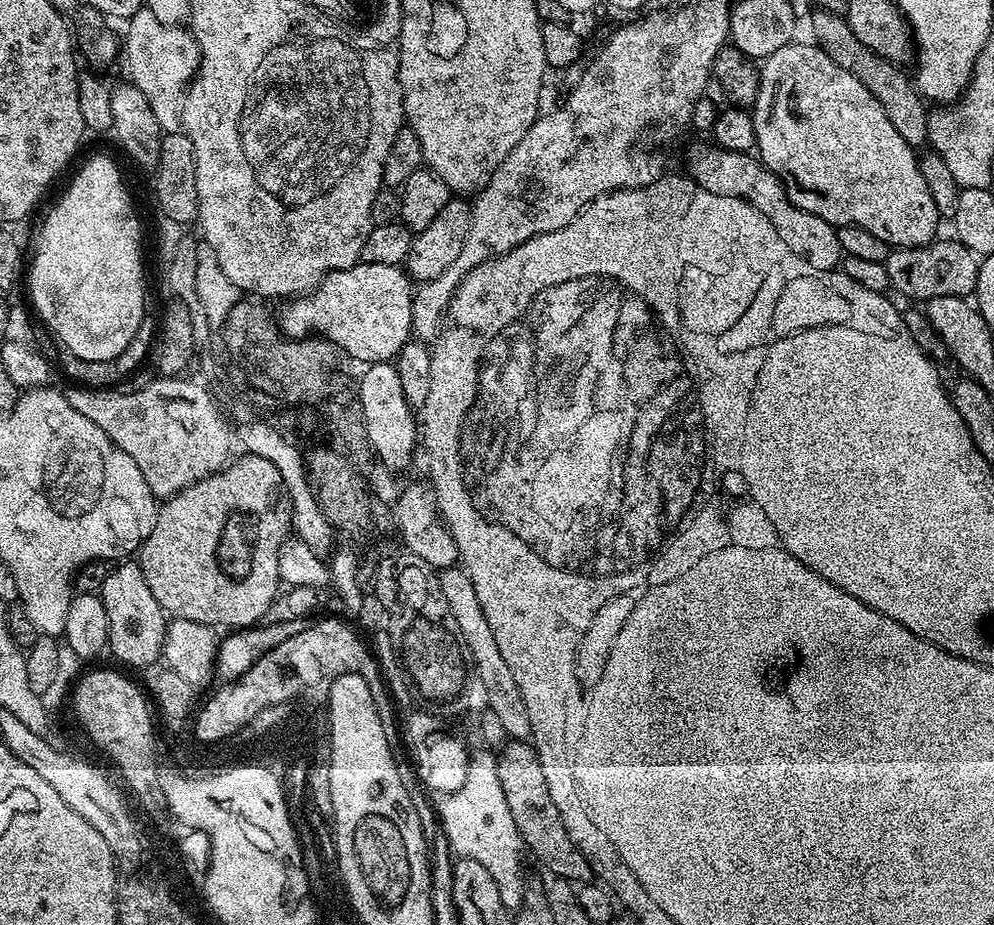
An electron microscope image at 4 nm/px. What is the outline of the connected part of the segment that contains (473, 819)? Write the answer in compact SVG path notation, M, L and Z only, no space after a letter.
M477 747L469 755L466 778L462 786L457 792L447 793L441 800L444 801L438 804L438 819L448 839L449 849L457 857L480 863L494 877L505 908L523 909L526 891L523 860L526 849L518 834L518 826L514 826L510 806L506 806L502 782L498 782L496 756L487 747Z

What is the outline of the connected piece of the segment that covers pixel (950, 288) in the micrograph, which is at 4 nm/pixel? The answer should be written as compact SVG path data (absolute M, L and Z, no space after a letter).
M937 238L917 248L892 248L883 264L886 274L890 274L891 287L897 288L908 300L926 302L943 296L968 298L976 290L977 257L955 238Z

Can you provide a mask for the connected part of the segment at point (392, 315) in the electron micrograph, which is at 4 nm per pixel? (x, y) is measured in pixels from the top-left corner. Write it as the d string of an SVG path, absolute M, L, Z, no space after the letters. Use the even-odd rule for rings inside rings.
M358 263L352 268L331 272L310 294L289 299L278 312L280 331L293 340L302 340L315 334L340 348L348 356L361 360L361 365L382 364L395 361L404 344L409 343L412 331L413 281L403 267Z

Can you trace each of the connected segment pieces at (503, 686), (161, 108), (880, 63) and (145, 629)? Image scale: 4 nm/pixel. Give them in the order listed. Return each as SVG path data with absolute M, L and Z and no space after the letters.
M460 566L441 571L438 577L442 595L449 604L451 623L458 633L459 643L467 659L472 659L472 664L476 667L476 674L484 692L485 707L494 711L500 719L507 737L515 740L527 739L531 732L521 691L518 690L510 666L506 666L506 658L502 658L498 650L498 642L494 642L494 630L490 630L490 622L486 622L486 614L482 614L482 602L478 602L478 594L474 594L474 582L470 582Z
M147 7L139 8L126 21L128 33L122 36L122 60L128 63L131 83L146 94L154 118L158 118L161 133L179 132L180 111L184 105L184 93L200 69L200 48L191 31L174 25L162 25Z
M813 11L812 16L812 32L815 43L830 58L834 58L834 62L838 62L838 66L842 66L842 70L846 70L850 74L854 74L854 78L858 78L858 82L862 82L862 86L866 86L866 90L870 90L870 94L874 94L874 98L878 98L878 102L882 106L882 110L886 110L886 118L890 118L894 130L898 130L898 134L902 134L902 138L913 150L919 149L919 144L927 145L929 143L927 136L927 120L929 109L926 107L926 101L923 96L916 90L915 83L910 79L903 67L899 64L891 64L886 58L882 58L874 50L870 50L870 46L862 46L862 42L858 42L858 38L854 38L854 30L850 30L847 19L838 14L830 14L829 12Z
M132 558L117 563L107 575L106 582L102 582L98 595L102 606L106 606L106 618L110 621L107 651L132 668L151 669L161 659L169 621L162 606L158 606L158 598L150 594L146 574L142 574L139 563Z

